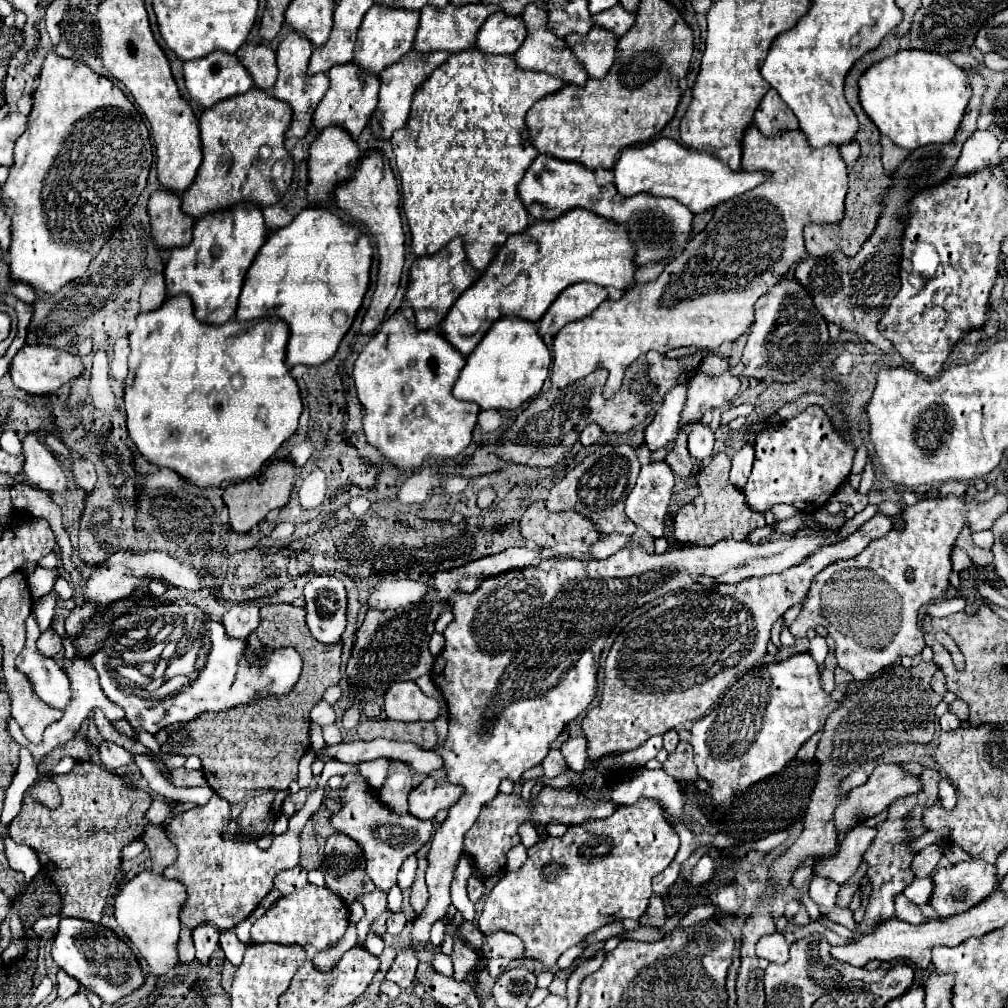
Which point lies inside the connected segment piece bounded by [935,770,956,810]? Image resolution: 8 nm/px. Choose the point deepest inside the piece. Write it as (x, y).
(947, 793)

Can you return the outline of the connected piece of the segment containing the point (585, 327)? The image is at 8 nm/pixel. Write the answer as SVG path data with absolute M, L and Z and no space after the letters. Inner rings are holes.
M749 126L743 136L743 158L741 170L745 172L767 172L767 180L745 192L743 196L731 198L715 208L711 222L693 236L685 252L669 262L657 280L647 284L633 284L619 300L607 298L591 316L567 324L553 340L553 366L551 382L563 388L579 378L589 376L597 368L607 368L609 377L603 396L609 399L622 385L625 368L641 354L655 350L667 354L671 348L695 346L695 348L719 348L723 342L737 340L753 322L753 304L775 286L783 274L789 272L791 264L805 254L803 228L809 222L825 224L839 222L843 218L843 200L847 194L847 166L835 144L823 148L811 148L801 130L787 130L775 136L763 136L757 126ZM669 290L669 304L663 302Z

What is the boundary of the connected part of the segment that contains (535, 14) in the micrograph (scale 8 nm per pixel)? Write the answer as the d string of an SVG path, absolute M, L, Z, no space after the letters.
M527 4L525 10L523 10L523 14L521 14L521 18L523 18L525 28L527 28L527 38L525 38L525 42L521 44L521 48L515 52L515 62L517 62L517 66L519 66L521 70L529 70L529 72L545 72L545 74L557 76L557 78L561 78L565 84L577 84L577 86L583 86L583 84L587 82L589 76L587 76L587 72L583 70L583 66L581 66L581 70L579 70L579 60L575 60L575 56L571 56L571 50L567 48L565 40L563 40L563 38L557 38L557 36L551 36L551 32L547 32L547 12L545 12L543 8L535 6L535 4Z

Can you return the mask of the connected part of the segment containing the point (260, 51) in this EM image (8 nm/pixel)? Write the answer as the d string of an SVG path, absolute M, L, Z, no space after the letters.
M243 44L239 52L235 52L239 62L247 68L247 72L253 78L253 86L257 90L271 90L277 80L277 64L275 64L275 52L267 46L251 46Z

